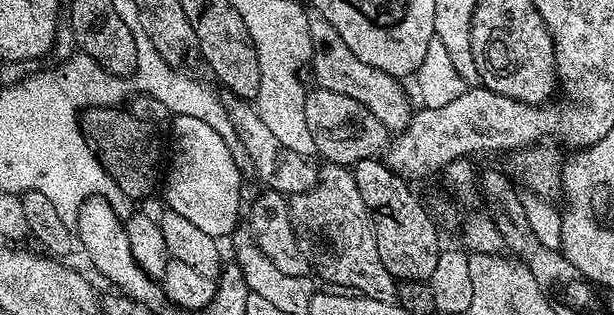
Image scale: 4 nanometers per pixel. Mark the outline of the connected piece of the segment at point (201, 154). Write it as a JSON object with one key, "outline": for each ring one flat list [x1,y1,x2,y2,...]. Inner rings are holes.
{"outline":[[176,116,173,121,173,163,168,163,169,183,165,186,168,209,186,220,191,220,199,232,224,240,237,226,237,217,242,217,241,178,243,171,235,164,231,148,211,128,195,116]]}

